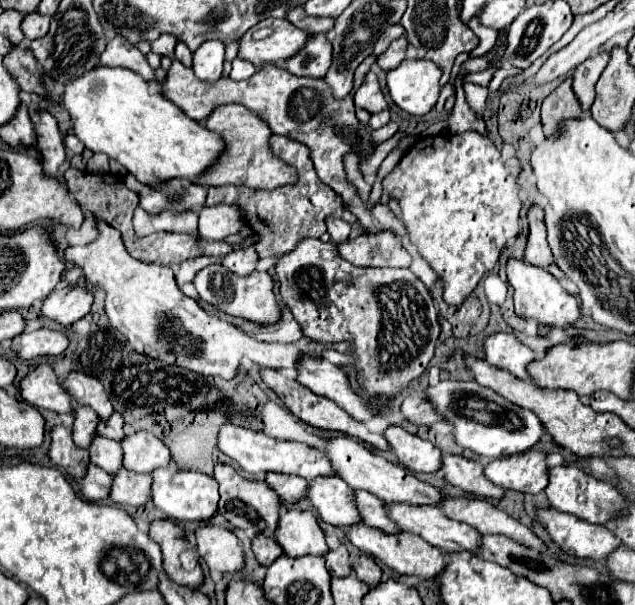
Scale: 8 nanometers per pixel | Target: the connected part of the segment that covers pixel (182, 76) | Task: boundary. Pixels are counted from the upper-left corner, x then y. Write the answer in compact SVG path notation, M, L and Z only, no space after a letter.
M173 56L171 68L167 70L167 78L163 82L163 96L175 102L179 108L183 108L183 112L187 112L187 116L197 122L205 120L205 116L211 114L211 110L217 108L219 104L229 104L229 102L243 104L253 114L261 116L261 120L271 126L273 134L285 134L285 136L297 138L299 142L311 148L311 160L315 164L317 176L345 200L351 212L357 214L357 222L361 226L365 226L369 232L379 232L379 230L389 228L401 238L403 246L407 246L407 232L403 228L403 222L397 220L391 214L391 210L383 204L377 204L373 210L369 204L363 204L355 188L351 188L351 184L345 178L343 154L355 152L359 156L365 156L373 150L373 144L369 138L371 128L359 124L359 120L355 118L353 92L347 96L347 100L335 100L331 96L331 90L321 78L299 78L275 64L263 66L247 80L235 82L231 78L219 78L217 82L201 84L201 80L195 80L191 68L183 66Z

